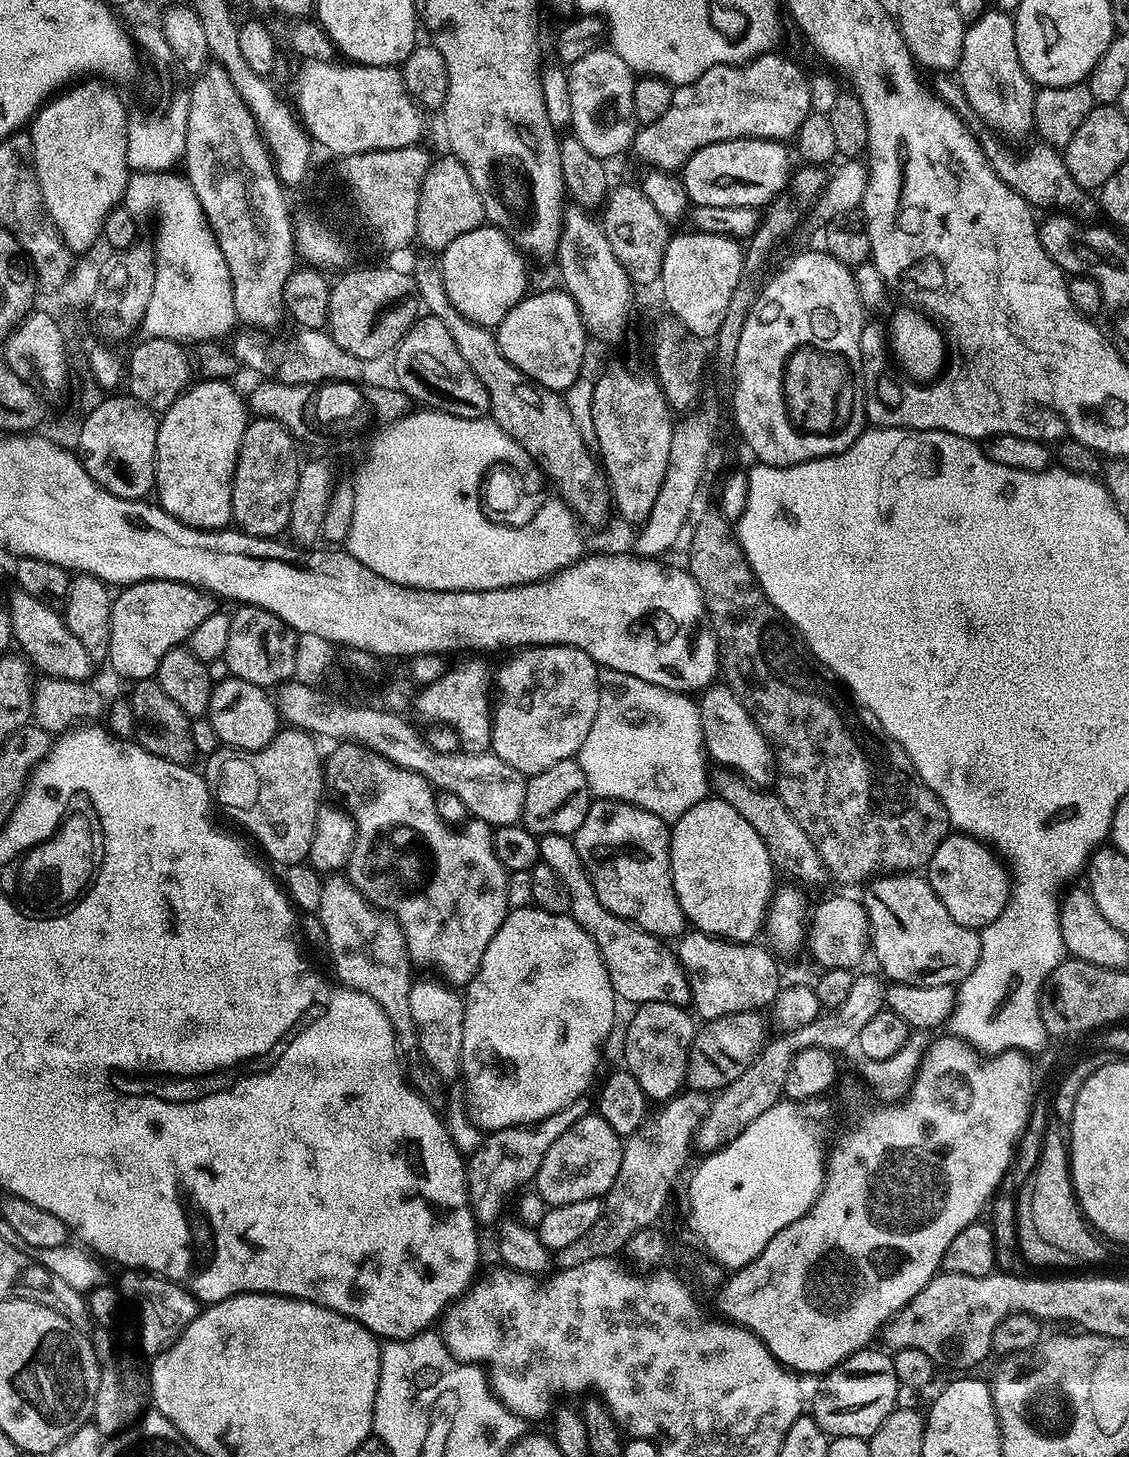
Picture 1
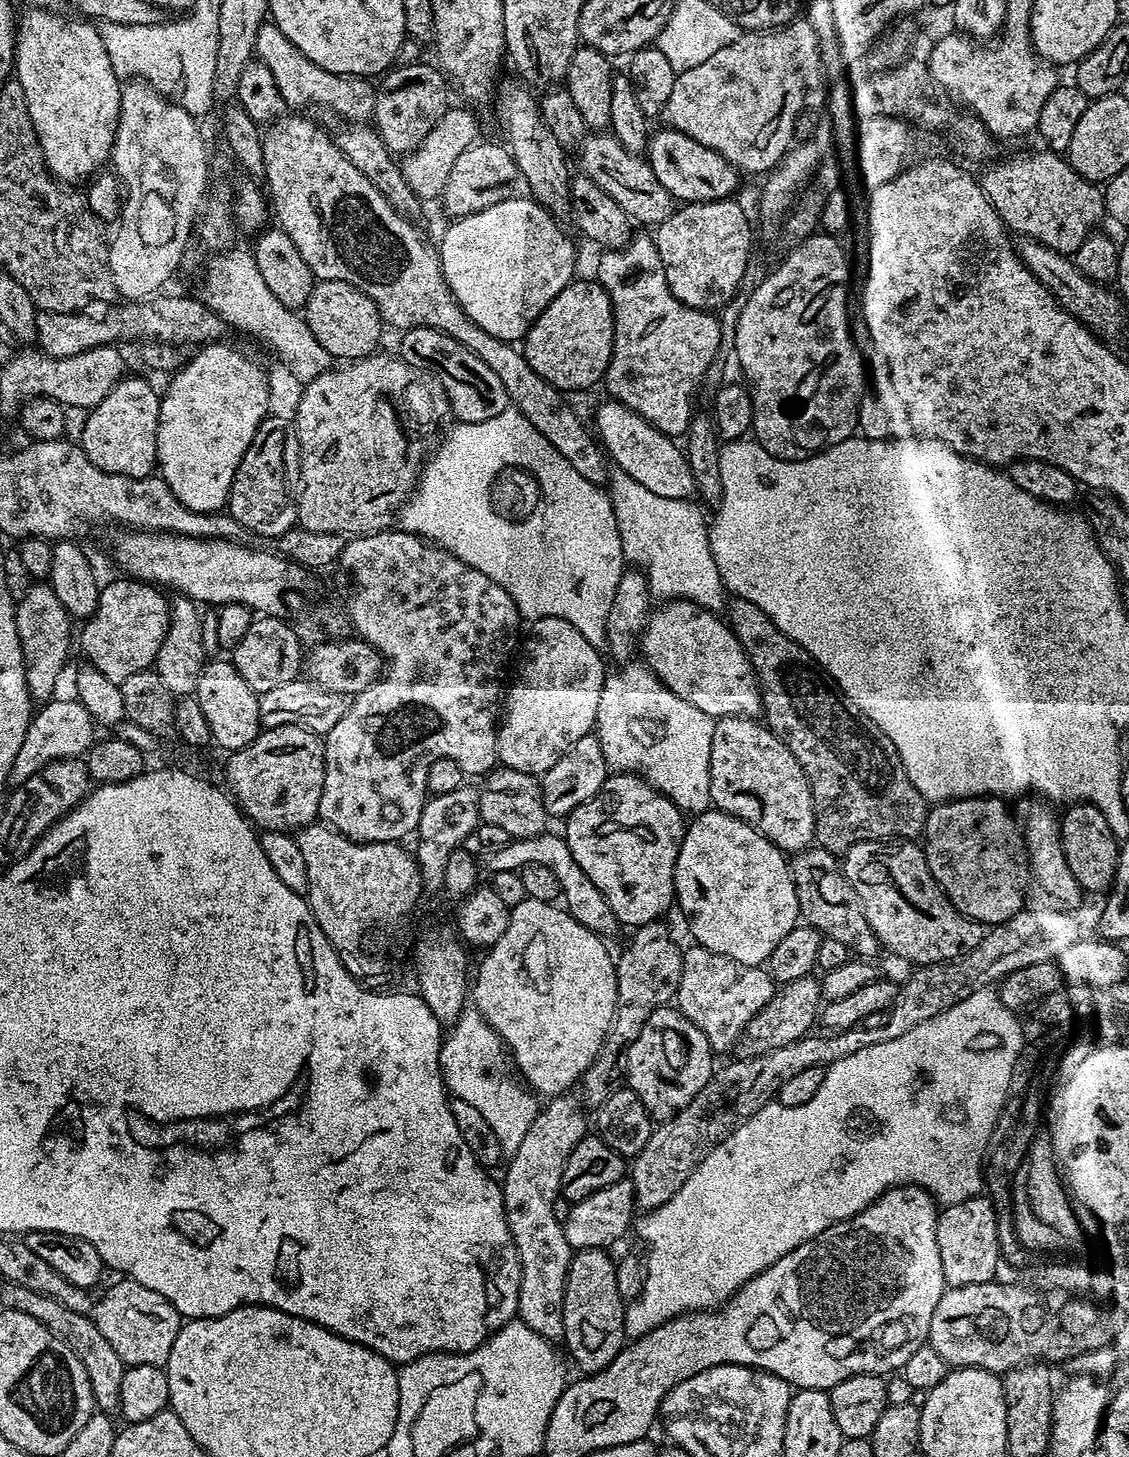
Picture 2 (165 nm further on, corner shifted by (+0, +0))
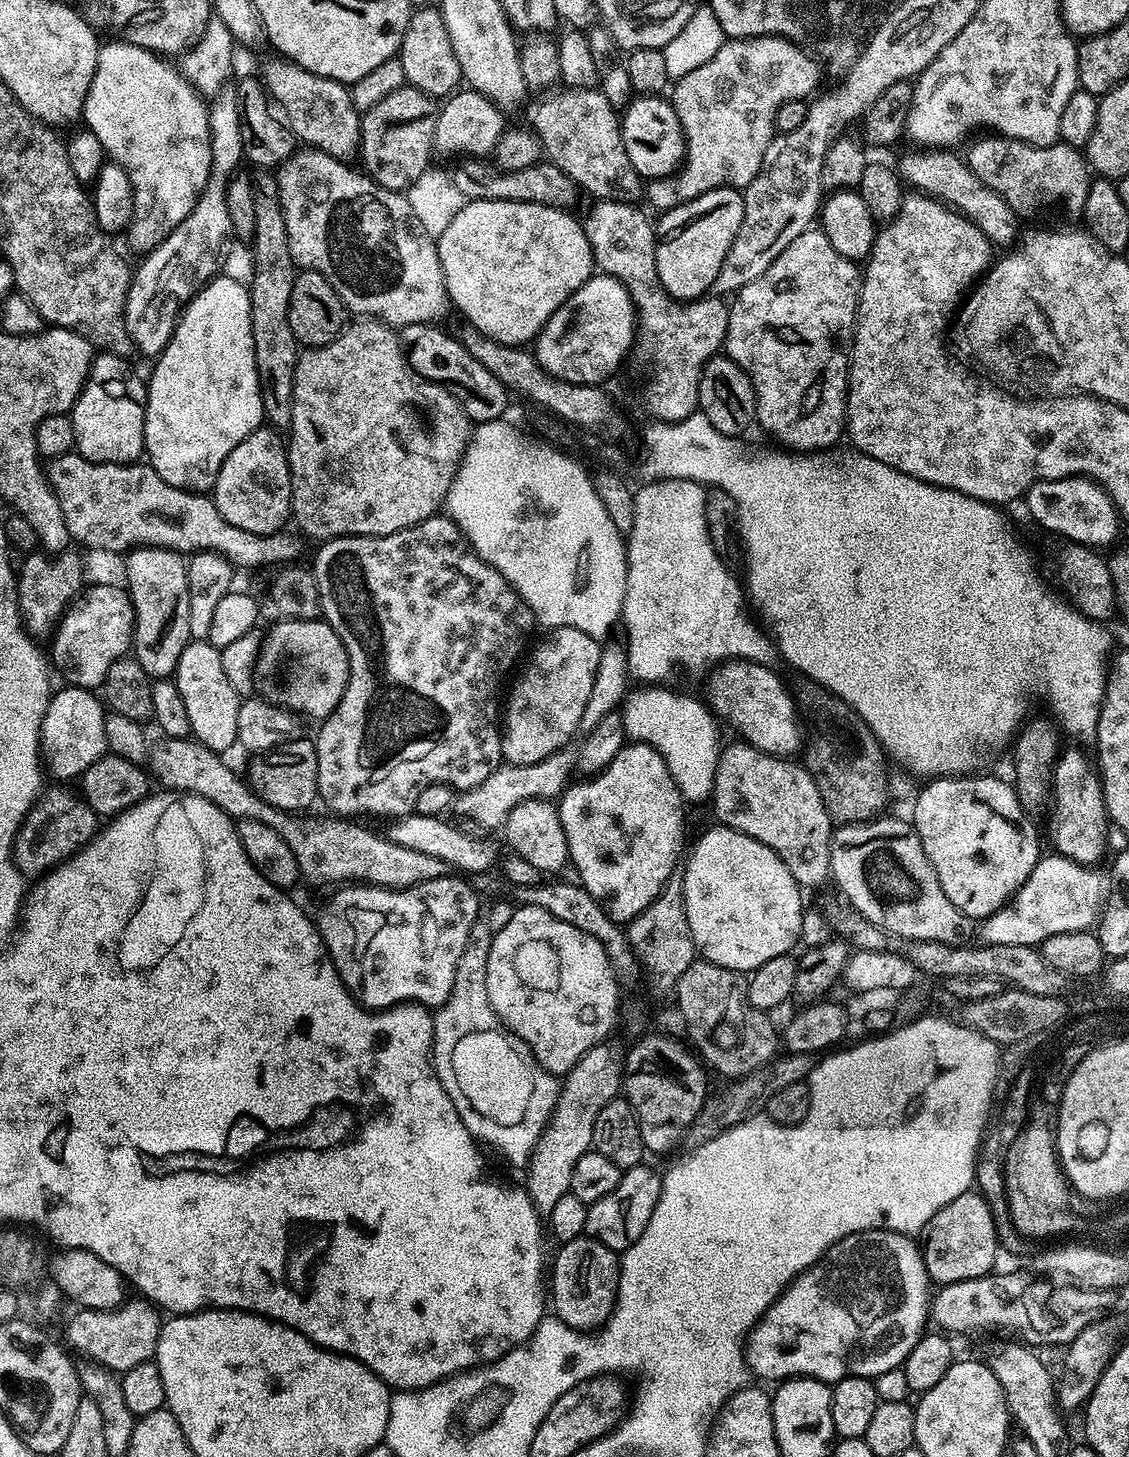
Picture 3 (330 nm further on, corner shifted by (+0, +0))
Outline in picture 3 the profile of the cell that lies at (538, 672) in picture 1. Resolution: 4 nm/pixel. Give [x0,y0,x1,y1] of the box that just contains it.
[500,628,601,766]

